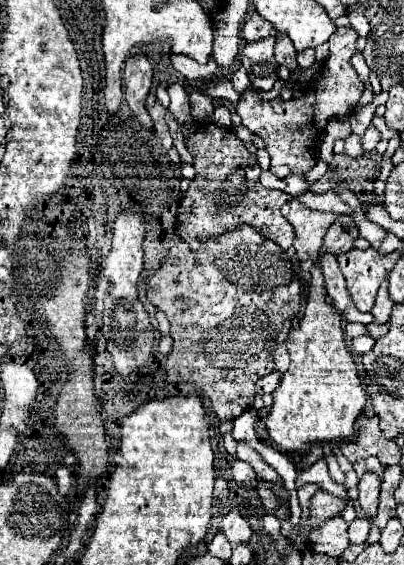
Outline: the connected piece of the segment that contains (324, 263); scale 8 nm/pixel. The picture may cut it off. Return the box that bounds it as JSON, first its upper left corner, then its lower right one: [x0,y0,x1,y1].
[318,253,374,325]

